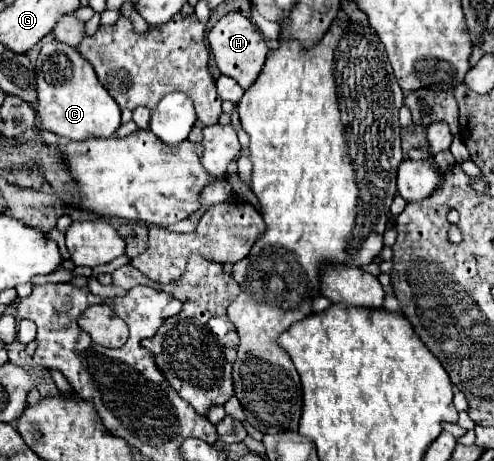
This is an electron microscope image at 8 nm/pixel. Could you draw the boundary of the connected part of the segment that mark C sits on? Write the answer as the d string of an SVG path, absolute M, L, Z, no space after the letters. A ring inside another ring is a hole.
M49 41L41 47L37 59L37 93L39 103L35 111L41 129L53 131L61 137L73 141L85 141L89 137L111 137L121 125L119 105L99 83L91 63L87 63L71 45Z

